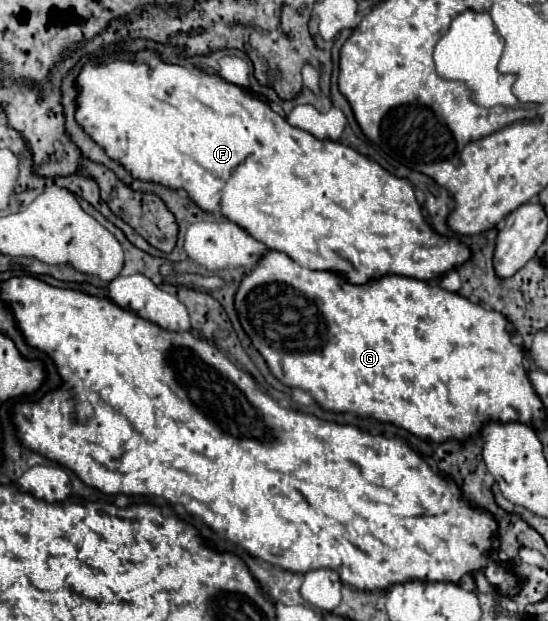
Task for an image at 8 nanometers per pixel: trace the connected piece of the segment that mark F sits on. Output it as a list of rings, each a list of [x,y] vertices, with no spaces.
[[[145,49],[135,59],[111,59],[107,63],[99,61],[99,63],[93,63],[93,65],[83,65],[81,73],[77,75],[77,89],[79,89],[79,95],[75,97],[75,103],[77,103],[75,121],[81,125],[81,129],[99,147],[105,149],[105,153],[113,161],[121,163],[133,175],[133,179],[159,183],[159,185],[165,185],[169,189],[183,189],[195,201],[195,205],[199,209],[203,209],[207,213],[219,213],[219,215],[227,217],[229,221],[233,221],[239,227],[243,227],[251,237],[255,237],[257,241],[261,241],[269,249],[275,249],[275,251],[281,251],[281,253],[289,255],[293,261],[297,261],[303,267],[321,269],[321,271],[339,271],[351,283],[359,285],[359,283],[367,283],[369,279],[383,277],[383,275],[389,275],[389,273],[405,275],[405,277],[413,277],[413,279],[421,279],[421,281],[429,281],[429,279],[437,279],[445,271],[453,269],[453,263],[461,263],[461,259],[465,259],[465,247],[461,247],[461,243],[457,243],[457,239],[439,237],[431,229],[431,225],[423,219],[421,205],[417,203],[415,191],[413,191],[413,187],[411,187],[411,183],[407,179],[391,175],[379,163],[367,159],[365,155],[357,153],[355,149],[351,149],[351,147],[347,147],[343,143],[329,141],[329,139],[317,139],[317,137],[313,137],[311,133],[307,133],[303,129],[291,127],[285,117],[281,117],[279,113],[275,113],[269,107],[269,103],[257,99],[255,95],[247,93],[239,85],[223,81],[217,73],[207,73],[207,71],[203,71],[199,67],[191,67],[189,69],[189,67],[165,63],[157,51]]]

